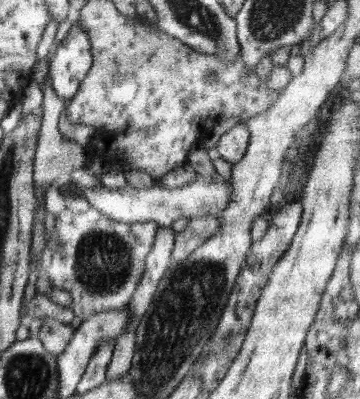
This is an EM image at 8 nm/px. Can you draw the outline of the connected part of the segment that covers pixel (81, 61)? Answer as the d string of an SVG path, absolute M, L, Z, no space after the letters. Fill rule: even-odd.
M76 20L72 25L69 34L53 47L55 52L48 71L51 86L63 101L77 94L92 65L90 42L80 28L81 22Z

